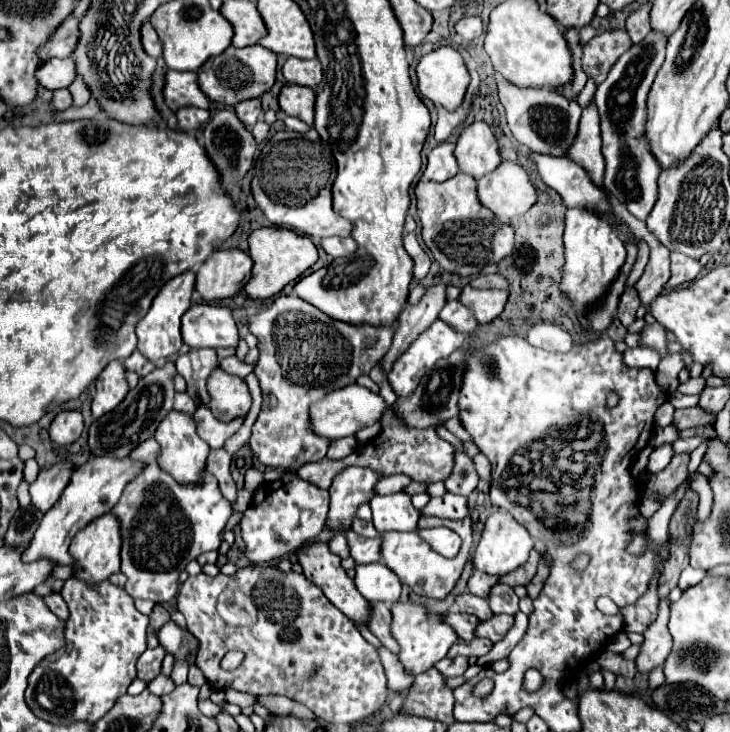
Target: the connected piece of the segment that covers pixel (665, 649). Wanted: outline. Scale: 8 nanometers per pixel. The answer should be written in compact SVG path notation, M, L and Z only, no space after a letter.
M660 601L656 619L642 633L644 645L642 645L640 657L636 659L638 673L648 673L668 659L668 653L672 651L672 635L668 631L668 617L670 617L670 603Z

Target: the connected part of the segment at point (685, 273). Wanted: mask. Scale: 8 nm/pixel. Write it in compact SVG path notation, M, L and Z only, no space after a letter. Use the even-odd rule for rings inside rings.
M672 253L672 277L670 277L666 289L692 281L700 273L700 269L702 269L702 265L696 259L690 259L682 253Z

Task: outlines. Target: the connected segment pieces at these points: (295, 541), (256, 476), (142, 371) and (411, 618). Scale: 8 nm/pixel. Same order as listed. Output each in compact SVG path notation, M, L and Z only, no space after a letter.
M286 473L282 479L264 483L254 493L252 505L244 511L240 523L242 539L246 543L246 557L260 565L276 557L294 553L304 541L312 541L326 525L330 495L328 491L312 485L310 481L300 479L296 473Z
M254 465L246 467L246 477L244 477L244 489L246 491L256 491L258 485L264 483L264 473L260 469L256 469Z
M134 351L132 357L128 357L128 361L124 361L124 367L126 367L128 371L136 371L140 377L144 377L144 375L150 373L152 369L156 369L156 363L154 363L154 361L146 361L140 351Z
M394 603L390 629L392 629L392 637L400 645L398 661L402 663L408 675L418 675L430 669L436 661L440 661L448 653L450 645L458 639L458 635L450 625L446 625L444 621L432 621L424 607L412 605L412 603Z

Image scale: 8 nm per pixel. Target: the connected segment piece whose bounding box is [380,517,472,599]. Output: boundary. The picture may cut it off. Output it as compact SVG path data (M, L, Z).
M420 517L418 521L418 529L426 529L426 527L448 527L452 529L454 533L460 535L462 539L462 547L458 551L458 555L454 559L446 559L442 555L438 555L436 551L430 549L430 545L418 535L418 531L412 531L412 533L382 533L380 539L382 539L382 561L386 563L388 569L392 569L402 583L406 583L414 593L422 595L422 597L434 597L434 599L444 599L452 587L456 585L462 569L464 569L464 563L468 561L468 551L470 551L470 545L472 545L472 521L470 517L464 517L464 519L438 519L438 517Z

